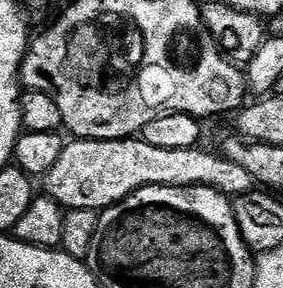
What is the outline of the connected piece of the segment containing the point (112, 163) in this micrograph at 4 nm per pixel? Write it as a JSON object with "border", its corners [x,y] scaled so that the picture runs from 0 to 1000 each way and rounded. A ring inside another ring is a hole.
{"border":[[[254,483],[237,493],[205,538],[205,566],[148,622],[152,667],[191,688],[230,729],[336,726],[364,733],[410,712],[519,642],[572,649],[671,649],[724,642],[774,670],[802,670],[830,691],[852,670],[887,670],[898,656],[890,615],[869,580],[809,559],[788,538],[760,545],[721,510],[657,524],[572,524],[572,510],[530,510],[505,483],[445,490],[286,490]]]}

